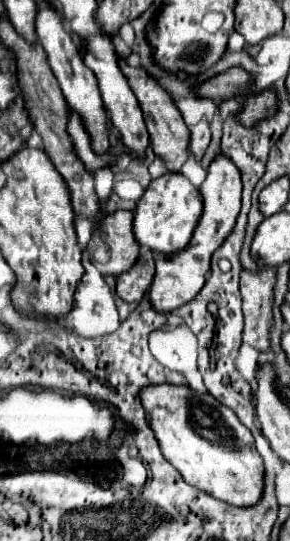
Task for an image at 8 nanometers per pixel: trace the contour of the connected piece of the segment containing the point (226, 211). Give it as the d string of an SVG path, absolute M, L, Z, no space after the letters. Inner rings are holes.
M216 155L214 161L208 167L208 177L200 185L200 193L204 197L204 211L202 219L198 221L192 239L186 249L178 251L178 255L156 255L156 275L148 289L148 301L154 311L168 313L178 309L180 305L188 303L198 295L202 289L202 283L206 283L206 273L210 271L210 257L218 245L222 245L222 239L230 235L234 227L234 219L240 211L240 195L242 195L242 181L238 167L230 161L226 155Z

